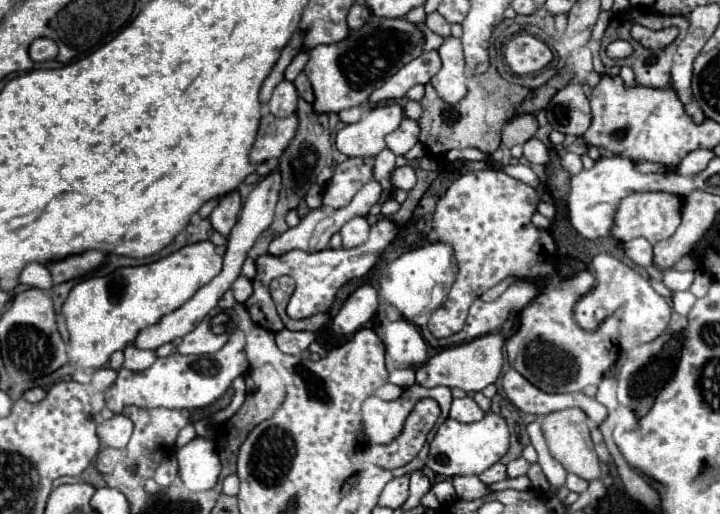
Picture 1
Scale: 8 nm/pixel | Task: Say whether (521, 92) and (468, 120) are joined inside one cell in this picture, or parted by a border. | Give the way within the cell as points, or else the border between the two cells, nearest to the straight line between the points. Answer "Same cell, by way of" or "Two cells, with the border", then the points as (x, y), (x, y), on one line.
Same cell, by way of (477, 112)

